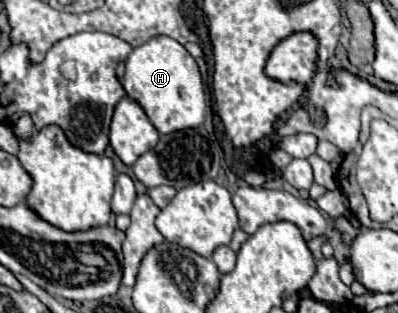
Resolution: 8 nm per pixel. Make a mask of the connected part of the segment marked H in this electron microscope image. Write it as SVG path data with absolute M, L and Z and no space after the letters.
M154 36L130 52L122 86L126 94L144 108L160 134L194 128L204 122L206 96L198 64L190 52L170 36Z

